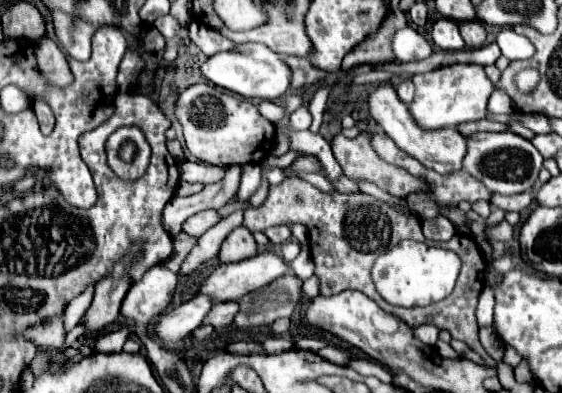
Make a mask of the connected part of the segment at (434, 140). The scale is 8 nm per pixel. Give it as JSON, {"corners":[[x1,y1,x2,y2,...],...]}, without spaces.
{"corners":[[380,85,376,91,372,91,370,99,368,99,368,105,370,105,372,117,386,131,386,135,400,149,404,149,408,155,416,157,424,167,434,169,436,173,442,173,442,175,450,175,450,173,462,169,462,157,466,157,466,137,462,137,458,129,450,129,450,127,440,129,440,131,424,131,424,129,420,129,412,121,406,105,398,99,392,85]]}

